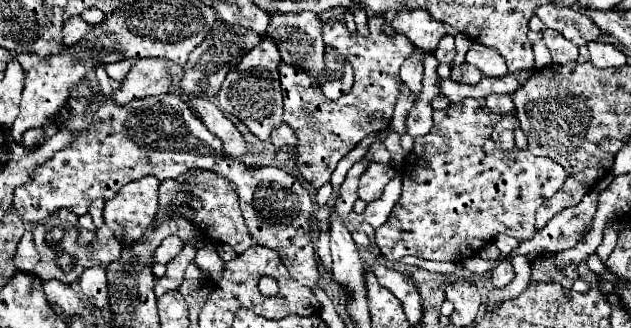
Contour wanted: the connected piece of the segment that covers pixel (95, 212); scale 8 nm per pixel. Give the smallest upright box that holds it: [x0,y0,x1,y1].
[89,200,105,226]

